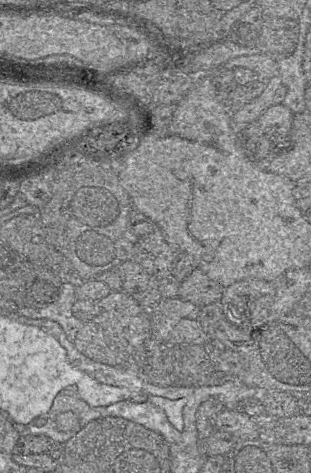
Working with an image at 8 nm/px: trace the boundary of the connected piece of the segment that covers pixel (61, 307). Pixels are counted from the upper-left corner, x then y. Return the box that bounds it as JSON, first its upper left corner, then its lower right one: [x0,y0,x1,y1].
[18,283,84,342]

